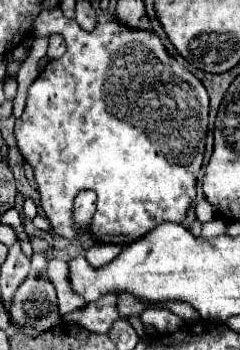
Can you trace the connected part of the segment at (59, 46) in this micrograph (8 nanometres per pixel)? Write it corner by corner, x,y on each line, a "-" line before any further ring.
51,35
49,37
49,49
47,49
47,57
49,59
57,59
65,53
65,39
61,35

